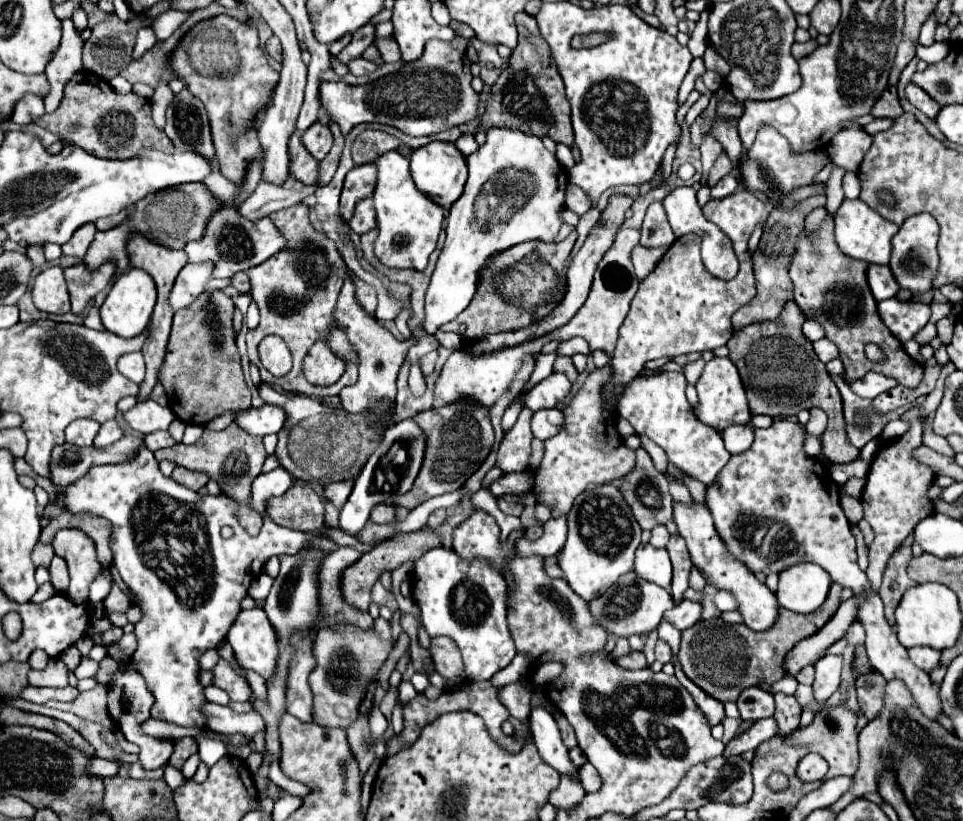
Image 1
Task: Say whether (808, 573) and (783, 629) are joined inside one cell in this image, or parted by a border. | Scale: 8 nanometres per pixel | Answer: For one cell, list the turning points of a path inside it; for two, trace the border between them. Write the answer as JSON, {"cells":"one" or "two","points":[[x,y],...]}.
{"cells":"two","points":[[781,608],[789,609],[794,613],[802,615],[814,613],[826,600],[833,582]]}

